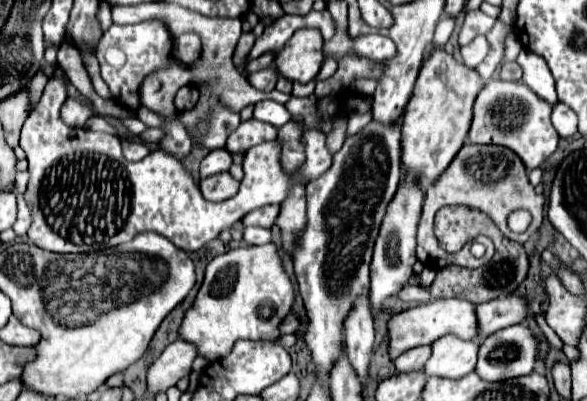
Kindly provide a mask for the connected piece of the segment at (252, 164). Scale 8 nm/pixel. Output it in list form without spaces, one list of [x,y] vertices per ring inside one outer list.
[[[50,79],[42,93],[42,99],[26,119],[22,127],[22,137],[20,137],[20,147],[26,151],[28,169],[30,169],[28,189],[24,191],[26,203],[32,211],[32,225],[28,229],[28,239],[36,247],[54,251],[54,253],[90,253],[90,251],[110,249],[130,241],[136,233],[142,233],[142,231],[154,231],[158,235],[164,235],[178,249],[192,253],[204,247],[208,241],[216,239],[220,231],[230,229],[246,213],[264,205],[282,203],[294,181],[312,181],[320,177],[332,163],[332,155],[326,149],[326,137],[320,131],[304,133],[302,143],[306,145],[306,163],[300,167],[296,177],[290,177],[282,171],[278,141],[262,143],[252,147],[244,155],[244,179],[242,179],[240,191],[232,199],[226,199],[222,203],[212,203],[202,197],[198,185],[192,181],[192,175],[172,155],[156,149],[156,151],[150,151],[150,155],[146,155],[144,161],[132,163],[124,159],[120,139],[116,135],[68,127],[60,119],[60,107],[64,101],[66,101],[64,81]]]

